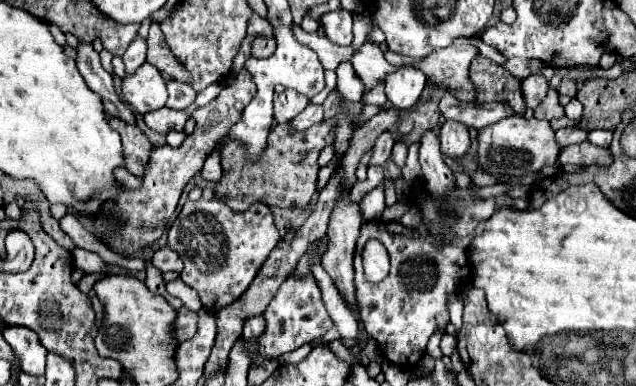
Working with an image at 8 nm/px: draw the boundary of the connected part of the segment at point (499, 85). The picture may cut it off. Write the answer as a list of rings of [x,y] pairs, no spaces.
[[[479,54],[471,62],[469,76],[477,88],[477,102],[505,102],[517,116],[525,114],[521,80],[509,76],[505,68]]]

